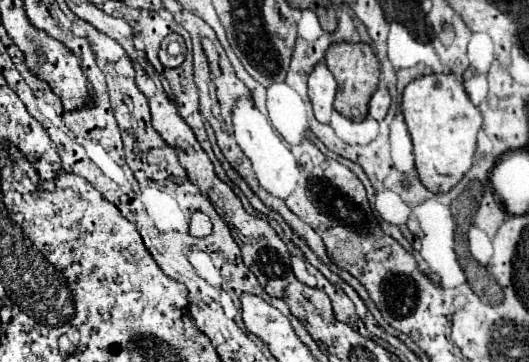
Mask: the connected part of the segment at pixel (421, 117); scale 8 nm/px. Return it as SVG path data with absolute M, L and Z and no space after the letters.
M426 75L406 85L402 95L402 115L408 125L412 143L414 143L414 159L416 159L416 173L422 185L432 193L448 193L472 167L474 153L476 153L476 135L482 127L482 115L478 107L474 107L464 91L464 85L454 75Z

